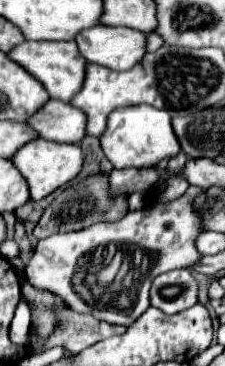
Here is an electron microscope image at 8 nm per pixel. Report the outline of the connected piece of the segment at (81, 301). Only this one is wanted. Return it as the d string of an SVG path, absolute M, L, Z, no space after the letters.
M190 185L182 197L168 203L162 203L156 195L150 195L146 207L138 211L128 211L116 223L98 223L82 231L58 233L40 239L30 263L24 267L26 277L34 287L48 289L60 295L72 311L90 313L106 323L128 327L148 309L150 287L158 275L172 269L192 269L200 261L202 253L196 247L196 239L202 233L202 213L194 207L194 199L202 193L206 193L204 187Z

